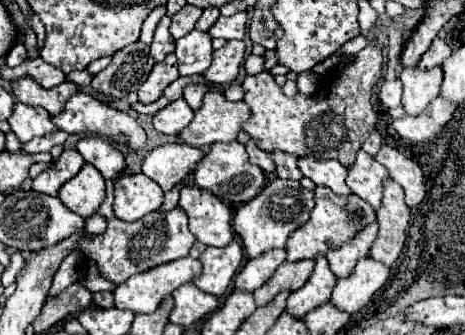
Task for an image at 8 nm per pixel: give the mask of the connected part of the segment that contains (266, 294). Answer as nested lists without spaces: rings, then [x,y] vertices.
[[[301,260],[301,262],[283,262],[273,278],[269,278],[269,282],[265,282],[265,286],[261,286],[261,290],[255,290],[255,302],[257,306],[265,306],[267,302],[271,302],[281,290],[289,288],[289,290],[297,290],[301,288],[307,278],[313,272],[315,262],[313,260]]]

